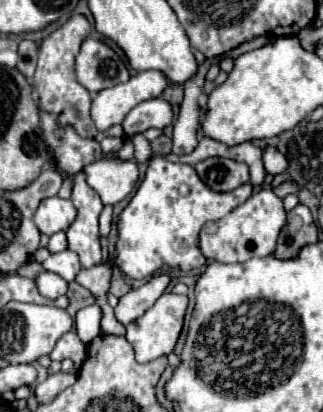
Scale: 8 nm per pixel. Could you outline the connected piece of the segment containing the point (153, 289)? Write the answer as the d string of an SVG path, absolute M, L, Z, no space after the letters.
M159 275L147 281L145 285L121 295L115 307L115 319L121 321L123 325L129 325L137 317L141 317L165 293L167 285L169 285L169 277Z

